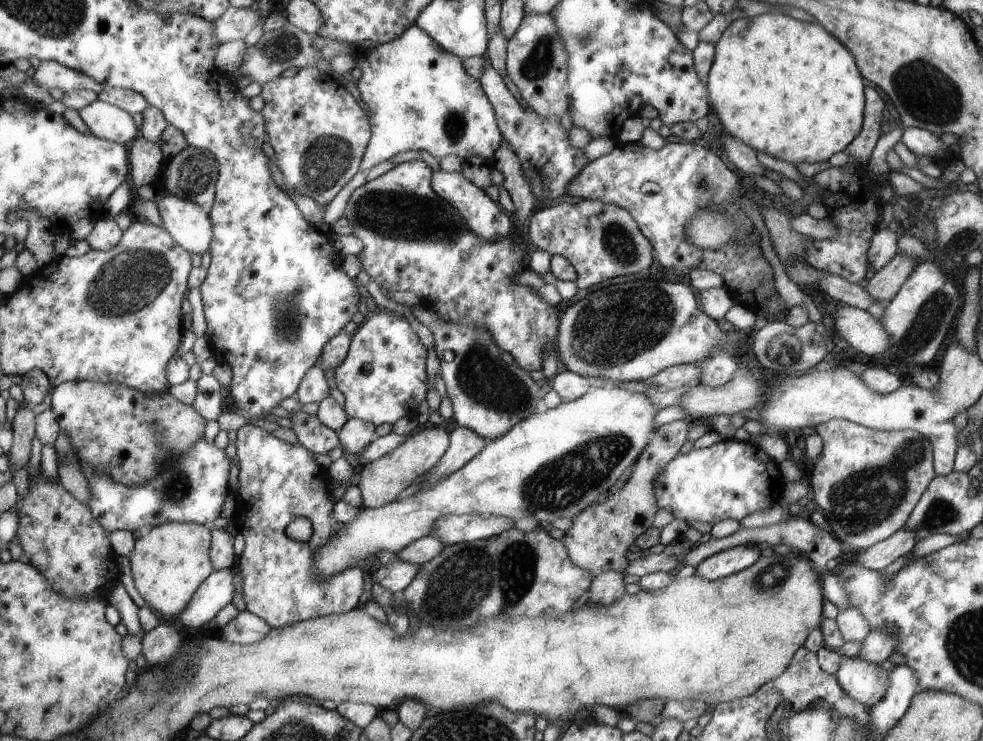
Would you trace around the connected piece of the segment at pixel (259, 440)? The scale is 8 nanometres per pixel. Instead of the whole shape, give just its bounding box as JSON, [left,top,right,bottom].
[232,424,369,629]

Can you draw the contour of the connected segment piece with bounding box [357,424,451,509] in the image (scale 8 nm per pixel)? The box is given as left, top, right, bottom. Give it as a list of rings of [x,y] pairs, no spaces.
[[[430,424],[419,427],[398,448],[364,466],[357,485],[362,494],[362,506],[374,509],[396,500],[415,478],[431,471],[443,459],[449,447],[451,447],[449,428]]]

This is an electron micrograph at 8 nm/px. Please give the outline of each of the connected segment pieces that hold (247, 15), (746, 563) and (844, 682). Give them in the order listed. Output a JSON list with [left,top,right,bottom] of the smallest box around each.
[[214,6,262,44],[696,544,762,581],[835,658,888,707]]

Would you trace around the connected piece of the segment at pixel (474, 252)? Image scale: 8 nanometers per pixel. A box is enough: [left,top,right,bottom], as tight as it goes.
[343,159,562,372]

